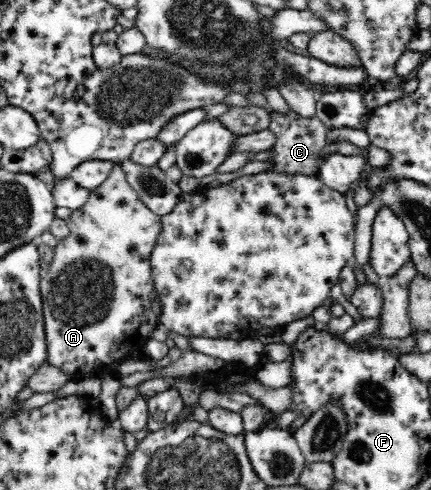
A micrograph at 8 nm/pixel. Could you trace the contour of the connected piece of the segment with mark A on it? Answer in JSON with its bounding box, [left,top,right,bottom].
[40,163,161,375]

